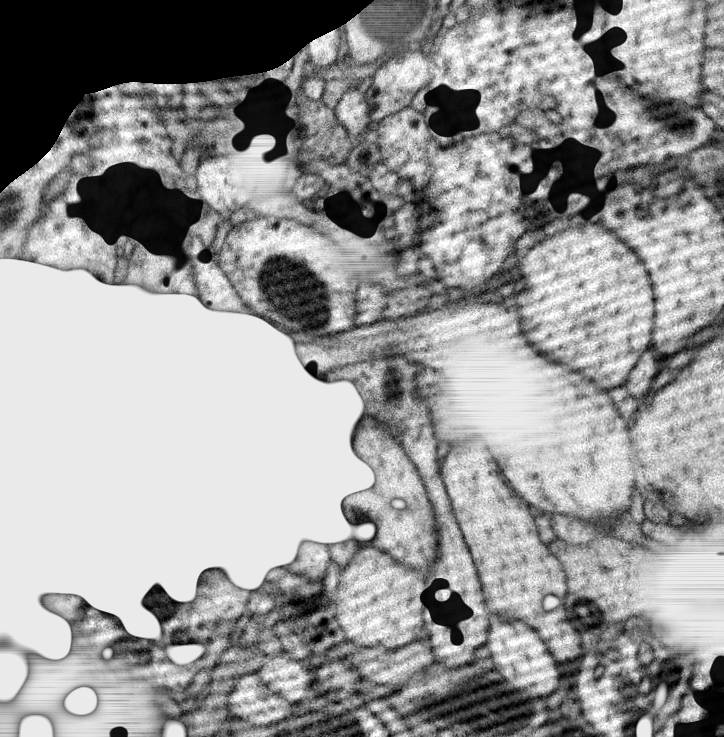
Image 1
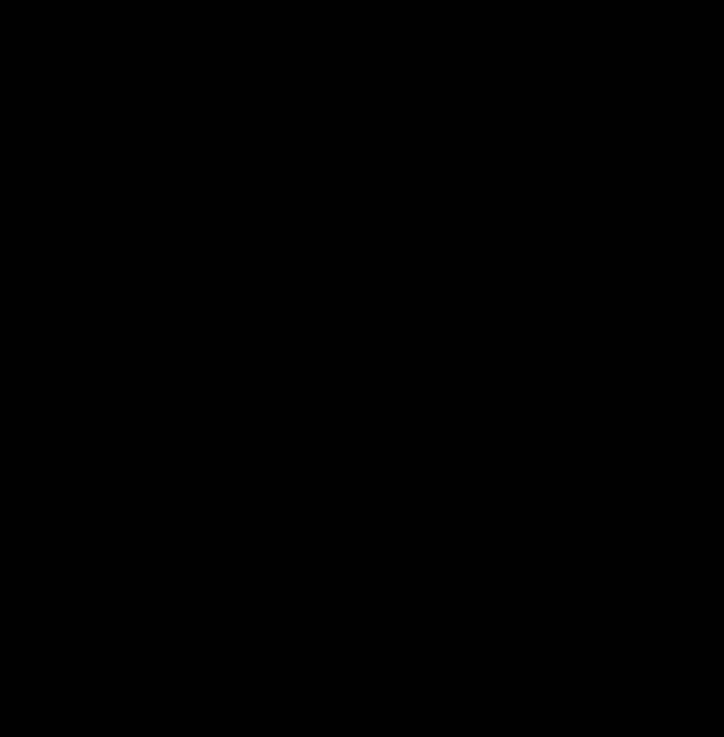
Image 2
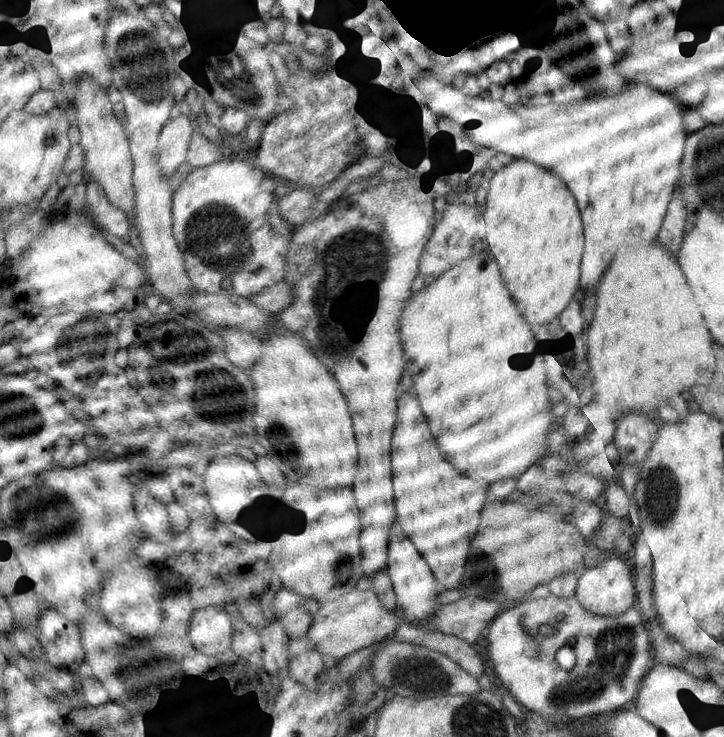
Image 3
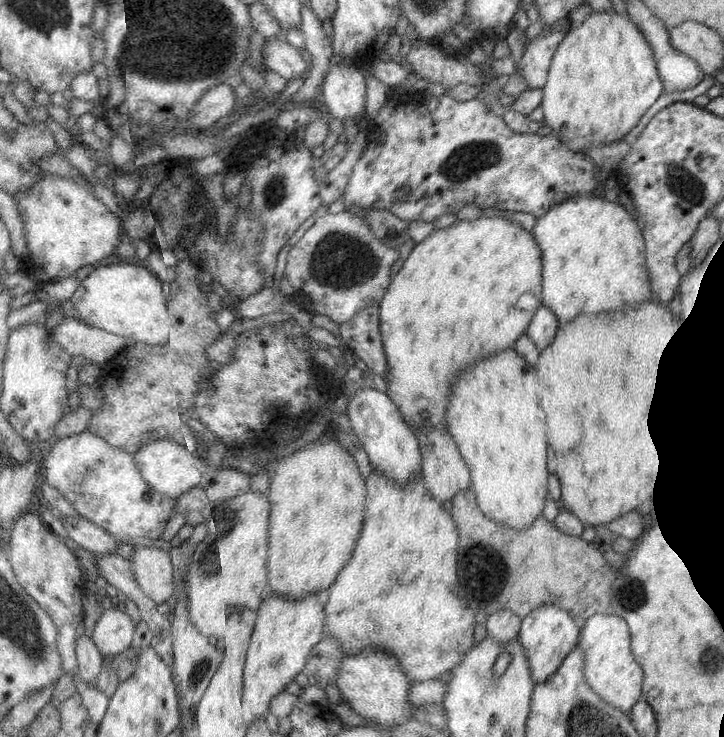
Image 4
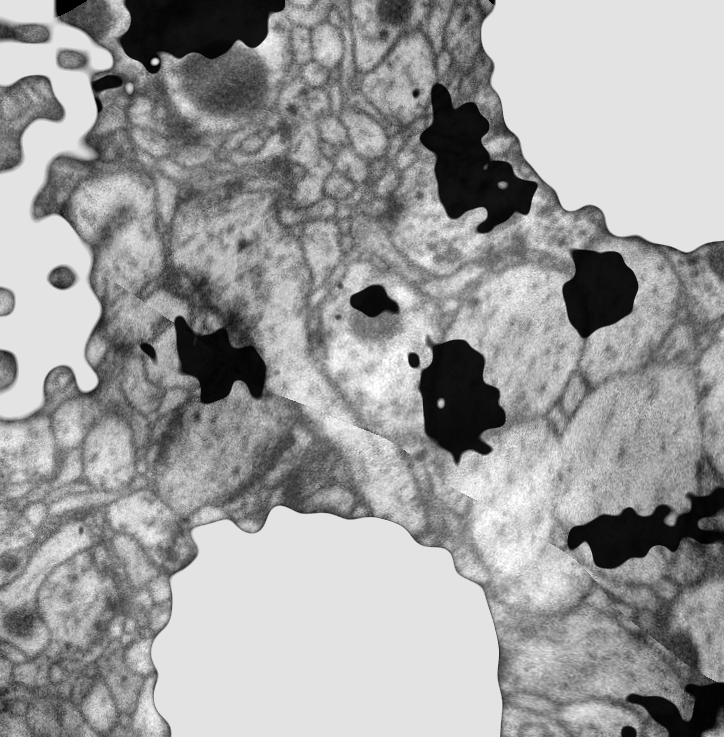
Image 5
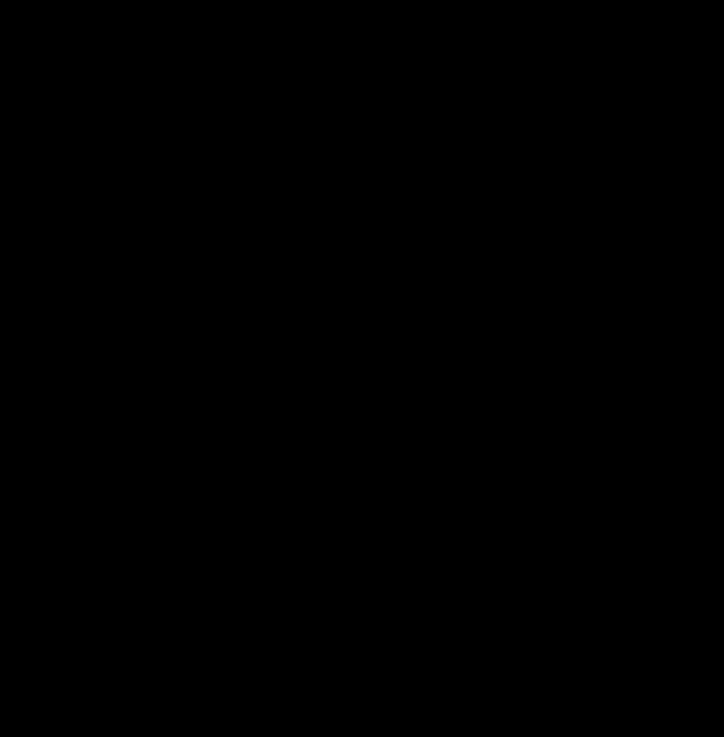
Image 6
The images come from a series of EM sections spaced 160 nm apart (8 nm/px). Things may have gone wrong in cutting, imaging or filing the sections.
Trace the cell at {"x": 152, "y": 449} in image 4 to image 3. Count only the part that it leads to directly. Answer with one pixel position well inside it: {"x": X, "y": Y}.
{"x": 240, "y": 498}

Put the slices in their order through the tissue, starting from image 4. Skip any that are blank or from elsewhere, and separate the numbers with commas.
4, 5, 1, 3

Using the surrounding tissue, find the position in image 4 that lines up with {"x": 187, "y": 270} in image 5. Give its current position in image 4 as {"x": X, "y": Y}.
{"x": 140, "y": 248}

